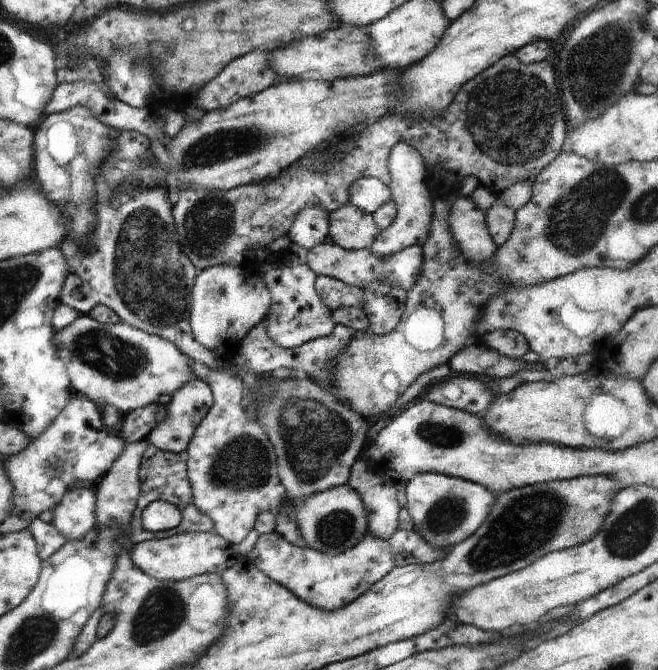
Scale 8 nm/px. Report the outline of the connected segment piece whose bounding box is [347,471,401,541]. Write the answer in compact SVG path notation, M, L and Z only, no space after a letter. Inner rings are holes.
M360 471L351 472L347 483L360 492L366 507L369 531L375 537L388 541L398 528L398 512L401 508L396 500L397 490L394 490L394 486L376 482L372 474L364 478L364 472Z

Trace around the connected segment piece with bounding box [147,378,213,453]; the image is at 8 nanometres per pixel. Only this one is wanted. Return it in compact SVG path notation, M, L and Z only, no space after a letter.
M196 378L182 385L166 402L166 416L164 420L159 421L154 427L154 430L150 432L147 440L150 445L154 445L160 450L171 453L181 453L187 450L189 442L194 436L196 427L210 410L213 403L213 394L210 390L210 385L205 380L201 381Z

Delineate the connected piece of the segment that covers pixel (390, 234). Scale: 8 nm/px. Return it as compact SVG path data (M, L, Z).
M406 143L392 147L387 158L391 183L391 199L395 202L397 215L392 224L381 230L368 251L379 257L389 257L412 245L421 247L428 240L431 222L433 221L432 192L426 187L427 168L419 150Z

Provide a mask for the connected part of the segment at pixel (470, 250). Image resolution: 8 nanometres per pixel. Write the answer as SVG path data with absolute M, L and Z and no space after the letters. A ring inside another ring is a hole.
M459 194L450 205L447 221L462 256L469 263L488 263L498 246L490 236L485 212L475 205L471 197Z

